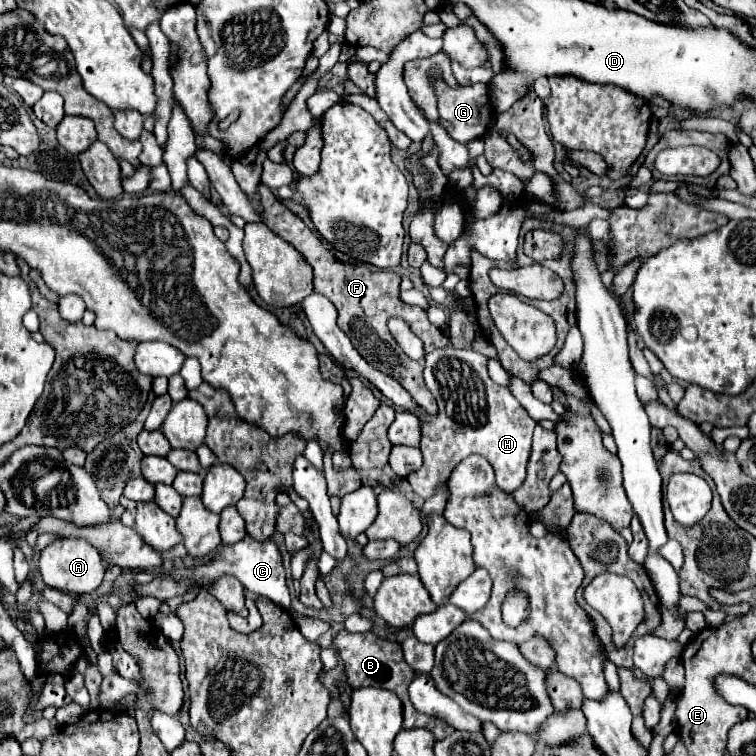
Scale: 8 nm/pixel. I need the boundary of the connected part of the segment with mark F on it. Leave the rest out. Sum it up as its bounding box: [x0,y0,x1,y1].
[257,184,449,416]

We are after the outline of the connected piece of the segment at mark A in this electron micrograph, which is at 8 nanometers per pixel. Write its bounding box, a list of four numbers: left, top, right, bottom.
[39,538,105,594]

